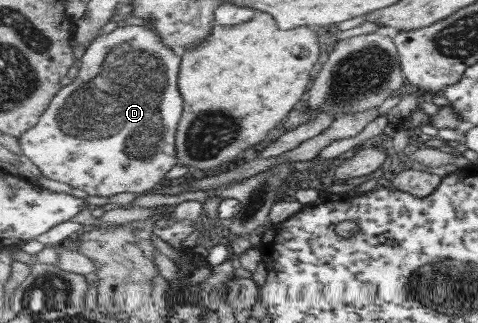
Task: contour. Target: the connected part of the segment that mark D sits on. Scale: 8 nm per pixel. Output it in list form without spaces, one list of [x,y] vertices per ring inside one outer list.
[[[120,23],[117,28],[108,34],[98,36],[87,47],[82,59],[80,70],[72,83],[64,86],[54,97],[50,107],[42,114],[41,120],[18,138],[19,147],[23,154],[33,162],[48,179],[67,183],[85,191],[89,195],[108,197],[118,193],[132,193],[134,195],[144,191],[155,191],[164,185],[164,177],[168,171],[174,169],[179,163],[177,158],[177,131],[184,115],[185,98],[179,87],[181,61],[183,60],[169,45],[164,45],[161,37],[155,32],[153,25],[124,25]]]

